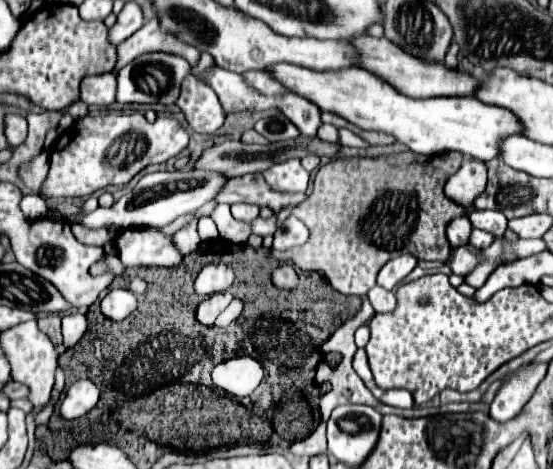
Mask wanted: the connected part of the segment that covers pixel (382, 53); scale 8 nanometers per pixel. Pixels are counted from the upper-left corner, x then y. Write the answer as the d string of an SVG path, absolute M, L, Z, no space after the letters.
M364 34L364 38L352 38L352 46L364 54L364 66L368 72L376 74L378 78L384 78L390 86L400 90L400 94L410 96L410 98L432 98L432 96L472 96L474 90L478 88L480 80L472 78L470 74L458 72L458 70L448 70L444 64L438 62L426 62L420 58L414 58L394 46L386 38L372 38Z

